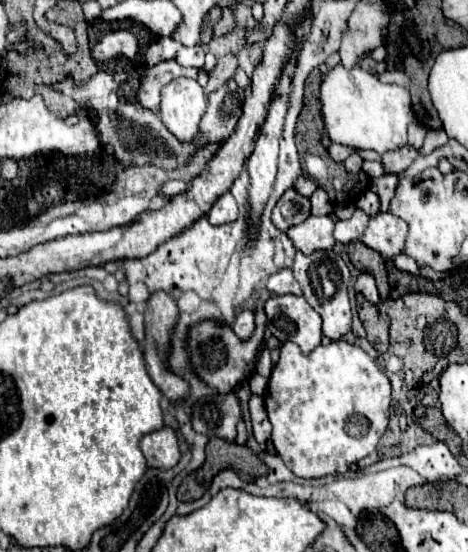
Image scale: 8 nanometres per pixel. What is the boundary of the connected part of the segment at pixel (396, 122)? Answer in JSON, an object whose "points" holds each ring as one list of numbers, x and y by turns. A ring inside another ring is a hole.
{"points":[[338,65,324,77,320,101,326,131,334,143,352,149,372,149,380,155,384,151,402,149,408,143,408,125,414,121,414,111,412,97,406,87,380,83,373,73,358,65,352,69]]}

